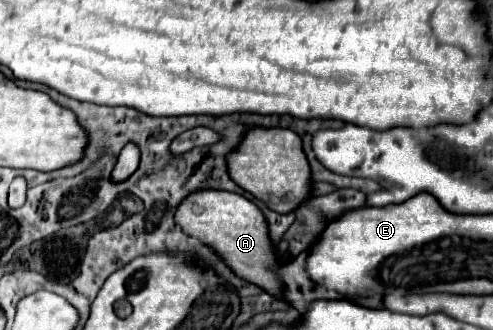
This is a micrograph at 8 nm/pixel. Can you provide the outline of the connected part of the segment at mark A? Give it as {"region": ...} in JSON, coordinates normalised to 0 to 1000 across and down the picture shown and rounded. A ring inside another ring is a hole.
{"region":[[[396,576],[387,582],[355,642],[355,679],[367,685],[375,715],[400,721],[416,739],[424,739],[448,788],[493,848],[529,867],[554,897],[574,897],[590,927],[598,927],[611,952],[623,939],[623,921],[631,909],[647,903],[700,903],[684,885],[667,885],[619,836],[615,818],[615,782],[623,764],[606,770],[594,794],[570,806],[562,800],[558,764],[546,733],[542,709],[542,673],[529,648],[529,636],[501,606],[497,594],[452,582],[452,576]]]}

